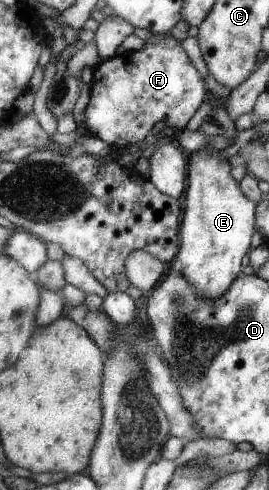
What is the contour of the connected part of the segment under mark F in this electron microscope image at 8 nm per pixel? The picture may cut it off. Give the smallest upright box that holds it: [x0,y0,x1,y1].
[85,33,207,151]

